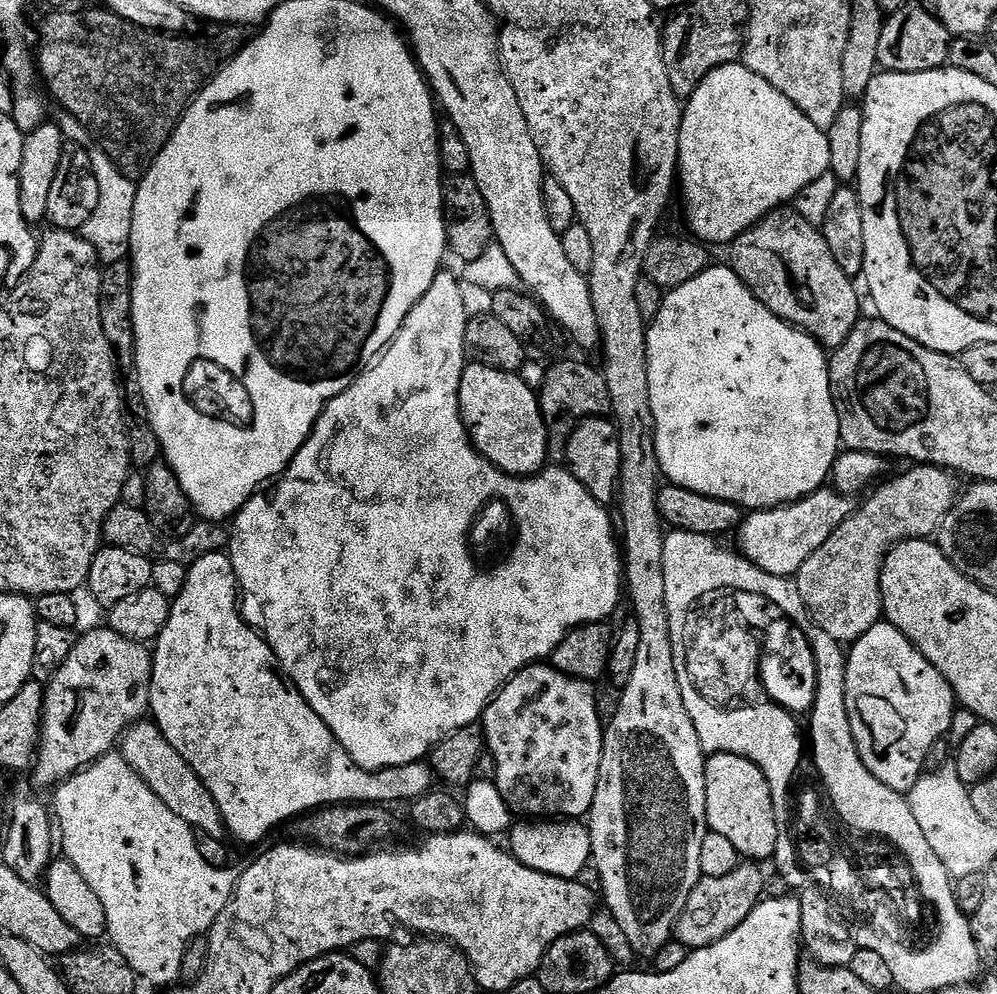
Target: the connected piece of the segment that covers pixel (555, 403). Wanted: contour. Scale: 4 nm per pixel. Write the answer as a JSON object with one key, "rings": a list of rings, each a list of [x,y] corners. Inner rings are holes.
{"rings":[[[560,360],[556,365],[552,364],[547,369],[545,381],[539,386],[538,395],[548,431],[548,458],[556,466],[565,463],[568,439],[577,424],[587,416],[607,417],[612,410],[603,371],[584,360]]]}

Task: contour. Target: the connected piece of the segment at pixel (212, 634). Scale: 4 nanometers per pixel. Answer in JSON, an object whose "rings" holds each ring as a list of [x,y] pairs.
{"rings":[[[211,552],[191,564],[186,578],[186,586],[182,586],[182,594],[178,594],[171,601],[170,618],[154,641],[150,702],[148,703],[151,719],[160,728],[167,742],[170,742],[170,745],[178,750],[178,754],[190,764],[190,769],[194,770],[198,778],[202,780],[211,797],[214,798],[214,802],[217,803],[221,818],[227,828],[227,835],[231,838],[233,836],[240,844],[256,844],[259,840],[266,839],[279,824],[284,824],[287,820],[292,819],[295,821],[313,810],[329,806],[393,806],[392,804],[400,804],[403,800],[413,802],[420,796],[433,791],[434,773],[427,763],[417,762],[406,766],[380,768],[377,772],[371,772],[358,766],[358,762],[354,762],[354,758],[350,758],[350,754],[344,749],[342,742],[338,742],[338,738],[334,738],[330,726],[326,726],[326,722],[322,722],[322,718],[318,718],[318,714],[312,709],[310,702],[306,702],[306,698],[302,698],[302,694],[295,684],[280,671],[278,658],[272,652],[267,640],[257,629],[255,632],[240,617],[240,608],[236,605],[236,592],[238,593],[238,585],[231,555],[224,552]]]}

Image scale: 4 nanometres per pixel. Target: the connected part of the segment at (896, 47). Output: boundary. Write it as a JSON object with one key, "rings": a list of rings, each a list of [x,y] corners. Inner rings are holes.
{"rings":[[[905,2],[884,21],[882,38],[878,41],[878,62],[886,72],[918,74],[945,67],[954,37],[948,27],[922,2]]]}

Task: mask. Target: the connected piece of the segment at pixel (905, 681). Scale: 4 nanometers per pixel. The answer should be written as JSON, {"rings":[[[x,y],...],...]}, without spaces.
{"rings":[[[881,622],[870,626],[870,630],[847,649],[844,685],[850,730],[866,770],[870,770],[878,782],[890,786],[890,790],[907,794],[925,773],[924,763],[926,754],[930,754],[930,746],[947,737],[952,728],[952,715],[958,709],[952,683],[942,678],[936,667],[895,626]]]}

